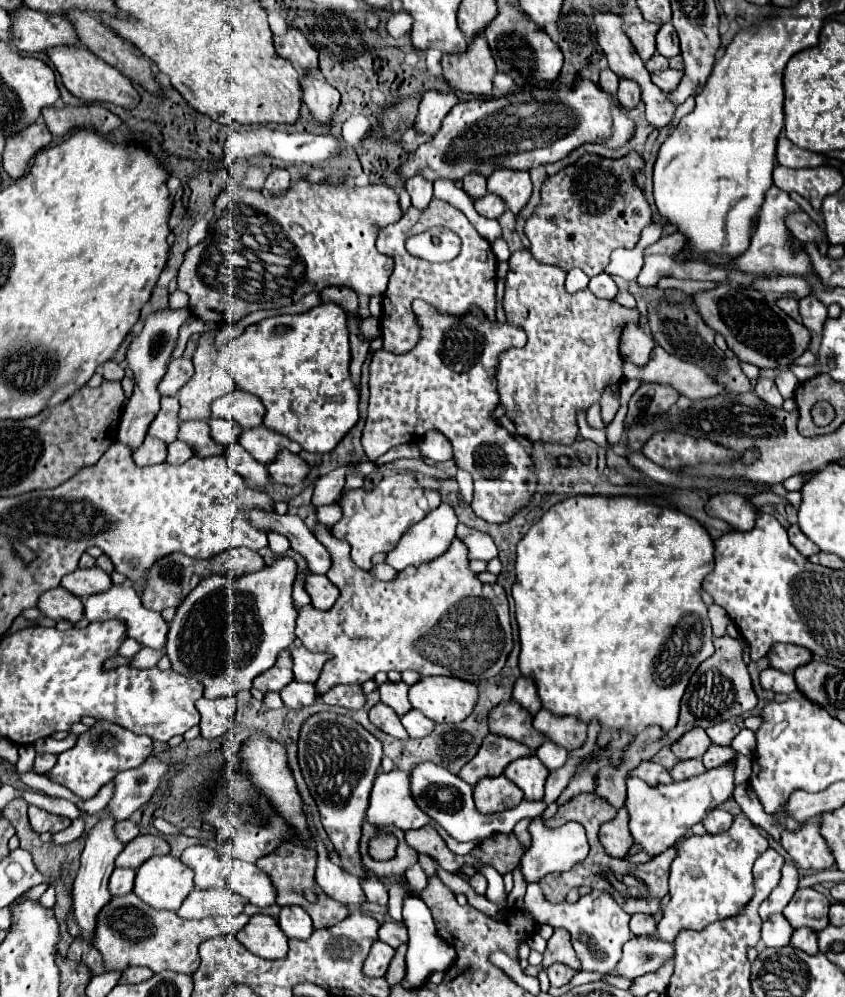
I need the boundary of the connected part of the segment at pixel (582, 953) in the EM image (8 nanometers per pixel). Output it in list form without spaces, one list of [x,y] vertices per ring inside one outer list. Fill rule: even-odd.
[[[538,883],[527,886],[523,912],[533,918],[535,924],[549,924],[551,928],[565,928],[571,934],[573,948],[583,964],[583,970],[597,970],[597,972],[611,972],[615,968],[615,962],[619,962],[621,946],[631,938],[629,930],[629,914],[605,892],[593,890],[587,896],[581,896],[579,902],[569,904],[551,904],[545,900]]]

